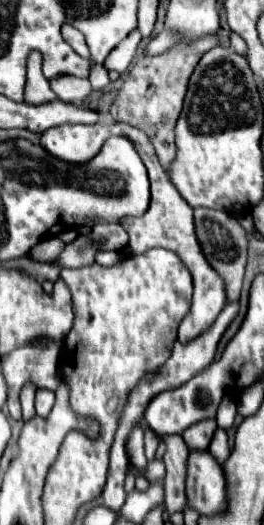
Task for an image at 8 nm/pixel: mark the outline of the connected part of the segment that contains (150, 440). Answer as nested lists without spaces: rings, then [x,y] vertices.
[[[147,428],[145,430],[145,456],[147,456],[147,460],[153,460],[155,458],[157,444],[159,444],[159,436],[155,436],[155,432]]]

